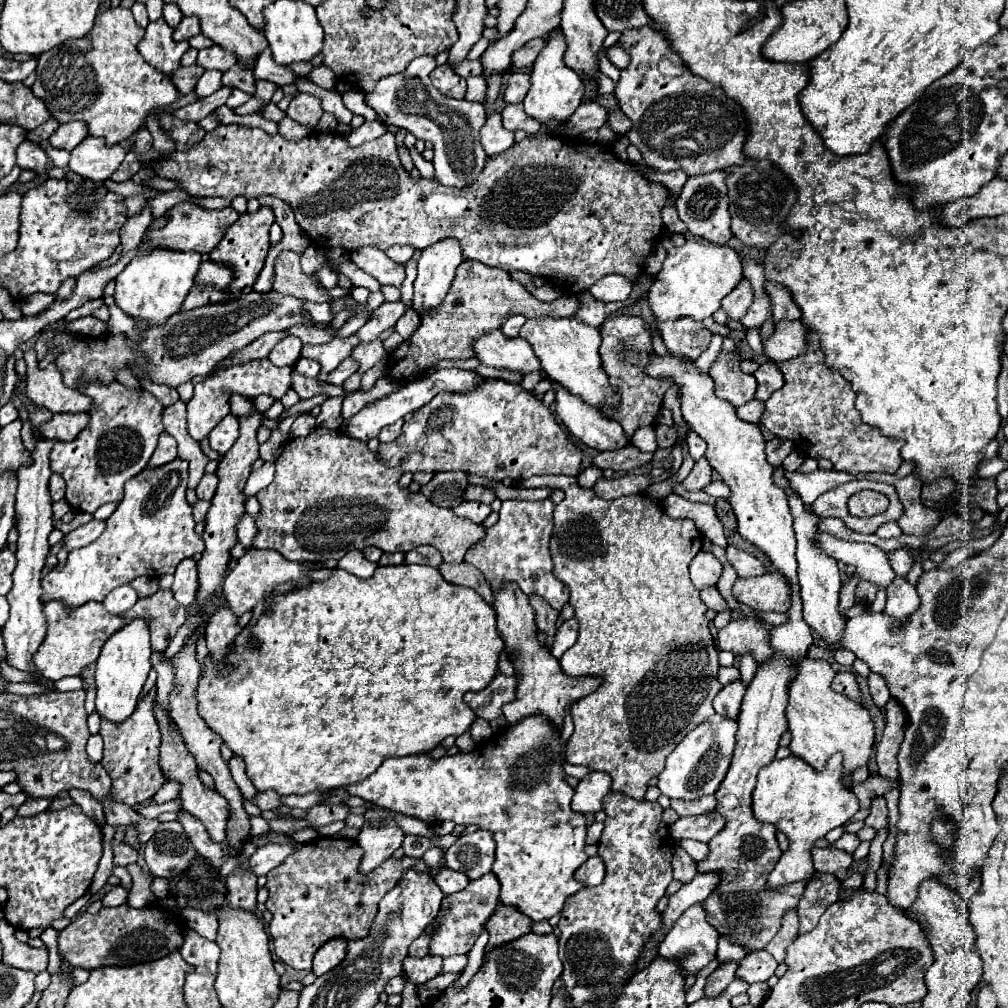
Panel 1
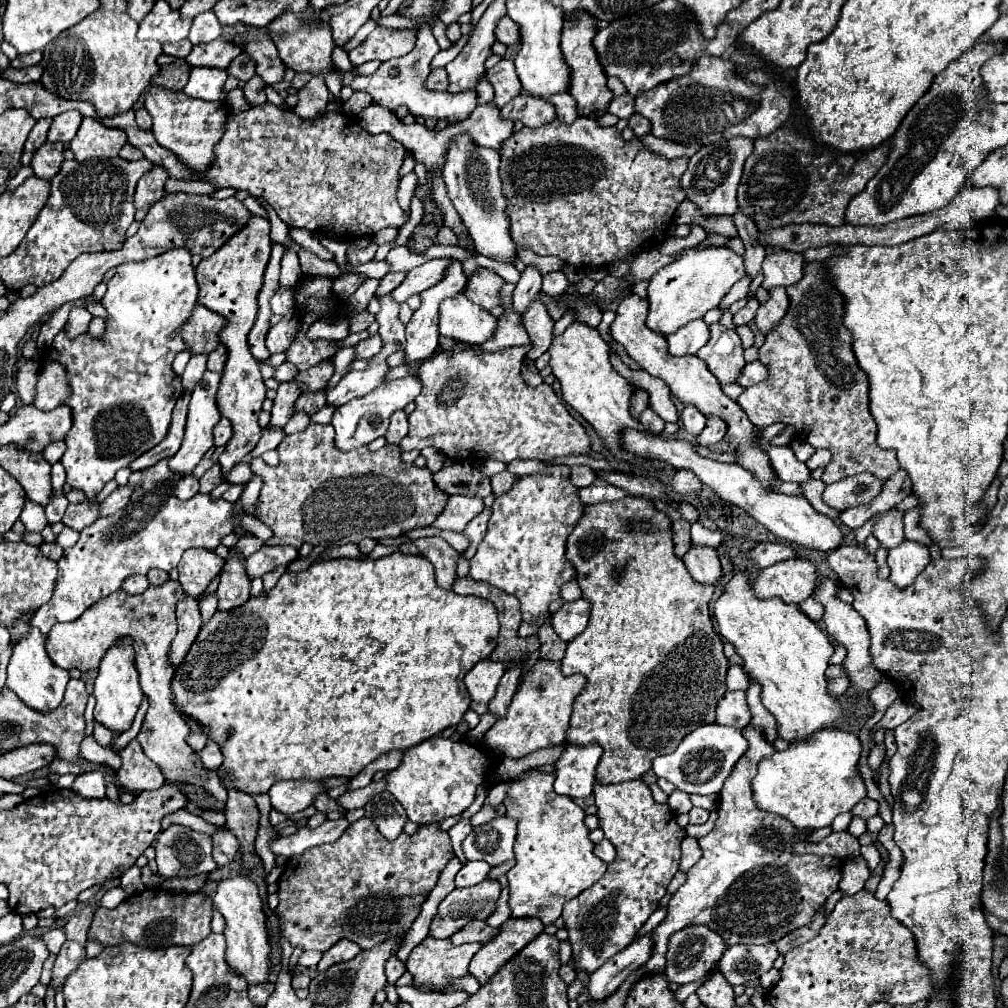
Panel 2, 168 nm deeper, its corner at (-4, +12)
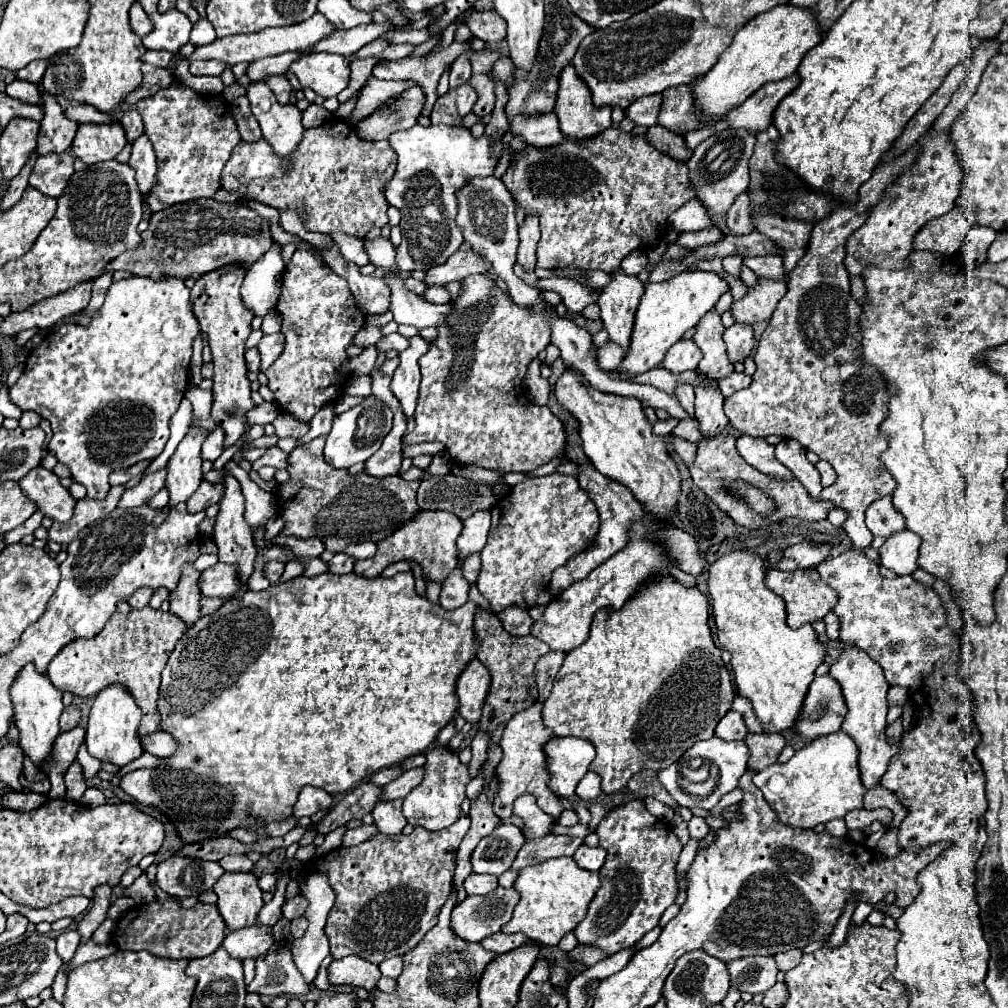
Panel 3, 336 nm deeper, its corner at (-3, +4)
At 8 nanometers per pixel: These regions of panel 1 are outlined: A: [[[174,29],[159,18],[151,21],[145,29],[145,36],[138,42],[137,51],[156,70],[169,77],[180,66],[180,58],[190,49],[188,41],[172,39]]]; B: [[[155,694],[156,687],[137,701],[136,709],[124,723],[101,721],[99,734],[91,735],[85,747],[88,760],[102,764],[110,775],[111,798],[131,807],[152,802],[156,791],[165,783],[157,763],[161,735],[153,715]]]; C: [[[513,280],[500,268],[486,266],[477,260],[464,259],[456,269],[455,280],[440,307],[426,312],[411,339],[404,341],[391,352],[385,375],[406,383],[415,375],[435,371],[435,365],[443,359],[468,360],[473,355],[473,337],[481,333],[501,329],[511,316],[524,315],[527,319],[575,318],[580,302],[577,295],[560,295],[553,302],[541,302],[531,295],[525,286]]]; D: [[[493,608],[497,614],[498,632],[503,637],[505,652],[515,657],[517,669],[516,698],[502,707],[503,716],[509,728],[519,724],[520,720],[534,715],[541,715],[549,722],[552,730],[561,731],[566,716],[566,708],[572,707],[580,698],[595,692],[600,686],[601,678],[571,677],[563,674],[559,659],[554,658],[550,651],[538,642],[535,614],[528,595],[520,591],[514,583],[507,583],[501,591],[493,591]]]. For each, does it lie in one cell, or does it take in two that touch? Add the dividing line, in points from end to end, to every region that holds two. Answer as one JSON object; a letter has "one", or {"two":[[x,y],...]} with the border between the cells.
{"A":"one","B":{"two":[[99,732],[102,741],[100,762]]},"C":"one","D":"one"}

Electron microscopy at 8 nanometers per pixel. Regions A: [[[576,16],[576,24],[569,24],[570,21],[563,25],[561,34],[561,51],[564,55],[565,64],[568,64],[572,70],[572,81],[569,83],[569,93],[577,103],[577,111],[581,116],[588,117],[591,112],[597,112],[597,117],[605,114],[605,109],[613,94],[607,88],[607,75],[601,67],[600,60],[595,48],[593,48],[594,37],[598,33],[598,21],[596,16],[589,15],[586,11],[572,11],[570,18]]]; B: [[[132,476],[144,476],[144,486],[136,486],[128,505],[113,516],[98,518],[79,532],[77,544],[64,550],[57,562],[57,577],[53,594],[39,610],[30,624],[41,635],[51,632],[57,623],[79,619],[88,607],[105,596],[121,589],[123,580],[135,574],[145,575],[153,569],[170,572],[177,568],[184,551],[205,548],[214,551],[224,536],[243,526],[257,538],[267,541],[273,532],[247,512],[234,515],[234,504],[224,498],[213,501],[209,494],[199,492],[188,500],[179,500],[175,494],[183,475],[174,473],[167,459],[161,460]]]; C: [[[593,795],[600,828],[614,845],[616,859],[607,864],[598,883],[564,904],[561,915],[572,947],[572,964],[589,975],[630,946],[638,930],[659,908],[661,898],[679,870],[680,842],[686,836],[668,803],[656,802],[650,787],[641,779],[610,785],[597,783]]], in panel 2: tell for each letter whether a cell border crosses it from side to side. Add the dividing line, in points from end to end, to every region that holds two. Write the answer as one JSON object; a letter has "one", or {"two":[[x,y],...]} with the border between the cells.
{"A":"one","B":"one","C":"one"}

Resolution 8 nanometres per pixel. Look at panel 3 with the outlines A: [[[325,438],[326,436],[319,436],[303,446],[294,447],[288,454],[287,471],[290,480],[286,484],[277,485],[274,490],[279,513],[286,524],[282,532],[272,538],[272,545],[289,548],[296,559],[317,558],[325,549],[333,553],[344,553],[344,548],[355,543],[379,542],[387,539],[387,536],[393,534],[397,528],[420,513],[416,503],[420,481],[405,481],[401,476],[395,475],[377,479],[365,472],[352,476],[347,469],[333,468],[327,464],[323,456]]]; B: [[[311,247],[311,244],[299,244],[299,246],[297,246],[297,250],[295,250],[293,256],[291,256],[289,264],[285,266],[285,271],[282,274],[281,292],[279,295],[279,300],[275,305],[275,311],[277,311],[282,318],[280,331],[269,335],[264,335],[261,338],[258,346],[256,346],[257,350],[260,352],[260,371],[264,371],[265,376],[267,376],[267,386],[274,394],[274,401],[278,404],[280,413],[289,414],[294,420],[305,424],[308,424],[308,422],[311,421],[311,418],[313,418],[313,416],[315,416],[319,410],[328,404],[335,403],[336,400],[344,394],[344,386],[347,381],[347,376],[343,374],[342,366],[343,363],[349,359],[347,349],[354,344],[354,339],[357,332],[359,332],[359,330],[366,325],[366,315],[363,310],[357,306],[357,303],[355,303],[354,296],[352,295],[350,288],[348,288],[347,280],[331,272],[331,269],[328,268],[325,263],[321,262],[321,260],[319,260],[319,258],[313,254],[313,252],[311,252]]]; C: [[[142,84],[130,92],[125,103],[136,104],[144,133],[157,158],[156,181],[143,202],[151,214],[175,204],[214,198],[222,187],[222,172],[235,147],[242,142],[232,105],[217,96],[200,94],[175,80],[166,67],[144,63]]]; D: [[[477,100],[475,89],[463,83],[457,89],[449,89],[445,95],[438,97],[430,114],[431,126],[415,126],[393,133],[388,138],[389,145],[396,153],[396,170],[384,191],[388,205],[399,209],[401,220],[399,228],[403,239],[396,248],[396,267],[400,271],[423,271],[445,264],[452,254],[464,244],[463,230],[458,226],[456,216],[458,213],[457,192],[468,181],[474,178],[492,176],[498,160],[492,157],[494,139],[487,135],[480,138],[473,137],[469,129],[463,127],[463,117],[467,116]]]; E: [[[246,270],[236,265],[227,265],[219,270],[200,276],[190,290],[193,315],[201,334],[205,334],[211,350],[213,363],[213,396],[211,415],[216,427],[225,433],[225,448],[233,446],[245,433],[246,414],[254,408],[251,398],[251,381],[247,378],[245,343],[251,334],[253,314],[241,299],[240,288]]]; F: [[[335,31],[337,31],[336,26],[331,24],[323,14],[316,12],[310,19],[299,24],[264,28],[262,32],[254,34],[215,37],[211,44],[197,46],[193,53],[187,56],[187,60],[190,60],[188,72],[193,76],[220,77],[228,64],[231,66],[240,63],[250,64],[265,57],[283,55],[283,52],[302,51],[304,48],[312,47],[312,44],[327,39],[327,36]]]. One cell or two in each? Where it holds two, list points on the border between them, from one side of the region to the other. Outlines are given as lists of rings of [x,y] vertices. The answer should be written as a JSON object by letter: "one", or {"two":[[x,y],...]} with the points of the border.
{"A":{"two":[[282,531],[299,538],[318,538],[326,548]]},"B":{"two":[[279,331],[284,336],[284,348],[264,371]]},"C":{"two":[[174,79],[167,87],[158,89],[135,103]]},"D":{"two":[[431,125],[443,123],[462,127]]},"E":"one","F":{"two":[[190,62],[196,59],[218,59],[226,64]]}}

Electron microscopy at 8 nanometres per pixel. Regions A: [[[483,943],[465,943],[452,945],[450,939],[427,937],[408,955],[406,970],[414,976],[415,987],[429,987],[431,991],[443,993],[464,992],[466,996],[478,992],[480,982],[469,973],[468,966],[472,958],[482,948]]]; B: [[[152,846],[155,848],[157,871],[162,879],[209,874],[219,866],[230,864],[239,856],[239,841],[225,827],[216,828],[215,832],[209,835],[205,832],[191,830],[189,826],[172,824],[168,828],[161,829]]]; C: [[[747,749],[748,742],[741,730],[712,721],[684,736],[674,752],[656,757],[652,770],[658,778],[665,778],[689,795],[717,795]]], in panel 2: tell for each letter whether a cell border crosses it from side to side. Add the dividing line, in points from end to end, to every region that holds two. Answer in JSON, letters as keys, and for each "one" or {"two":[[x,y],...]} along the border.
{"A":{"two":[[469,973],[455,978],[443,990]]},"B":{"two":[[211,835],[211,856],[218,866]]},"C":"one"}

